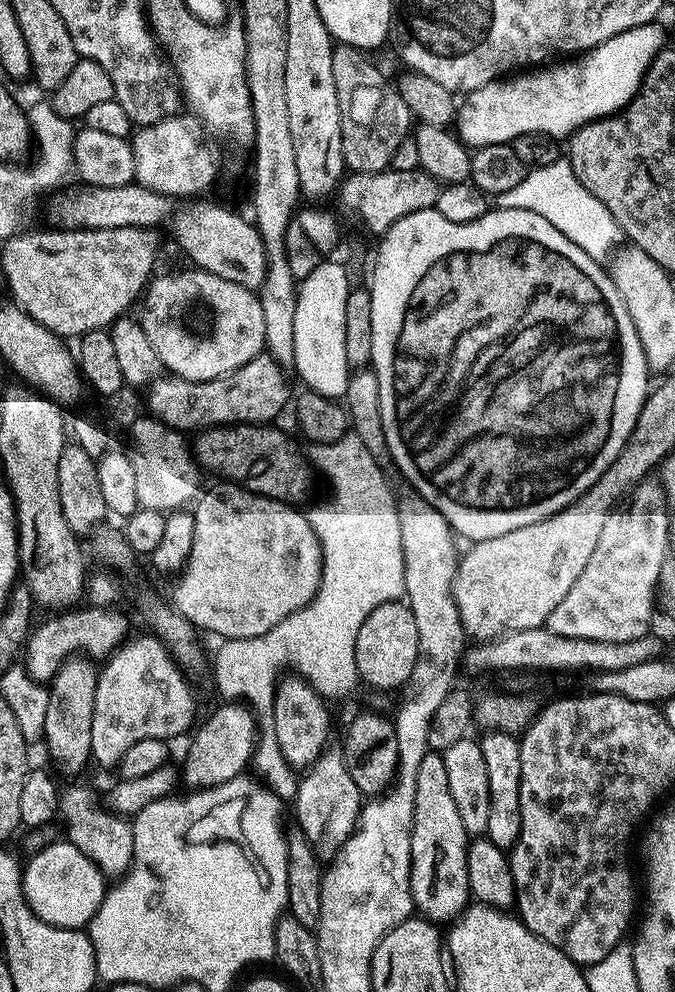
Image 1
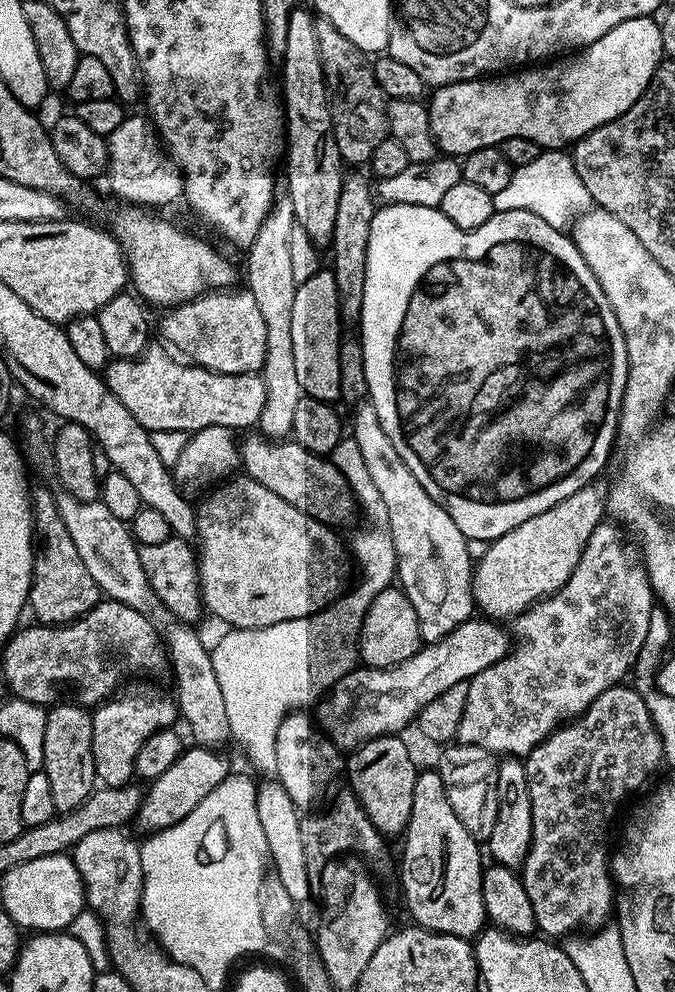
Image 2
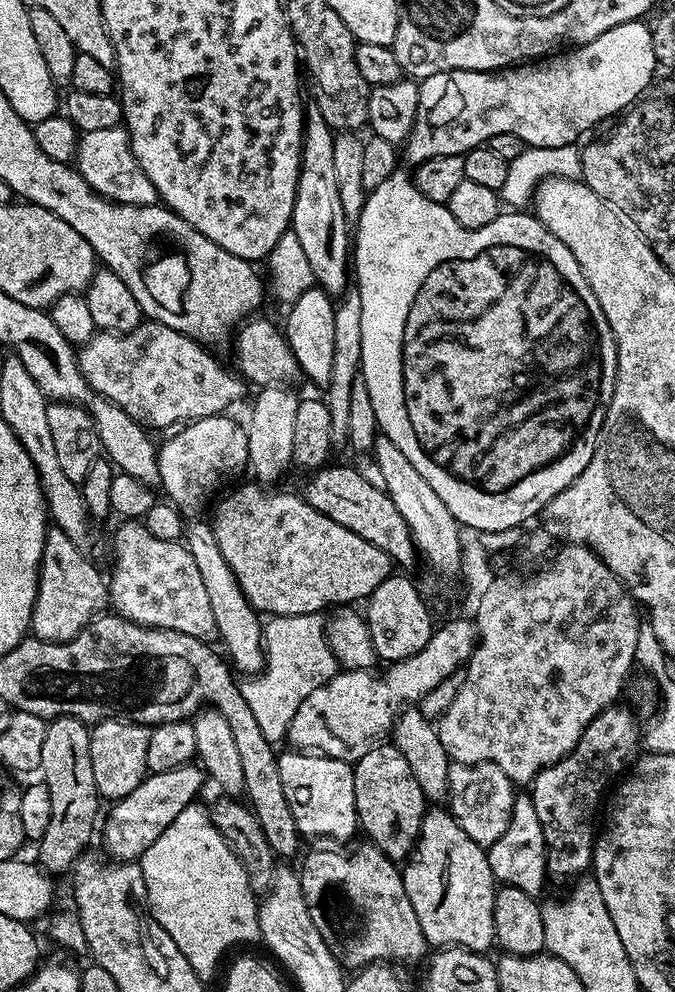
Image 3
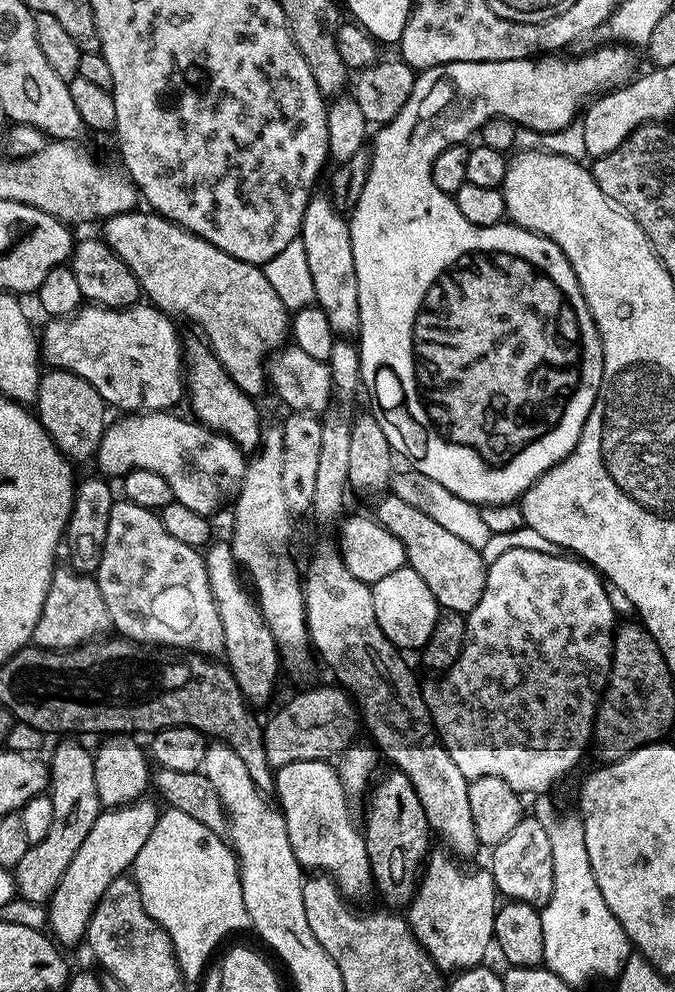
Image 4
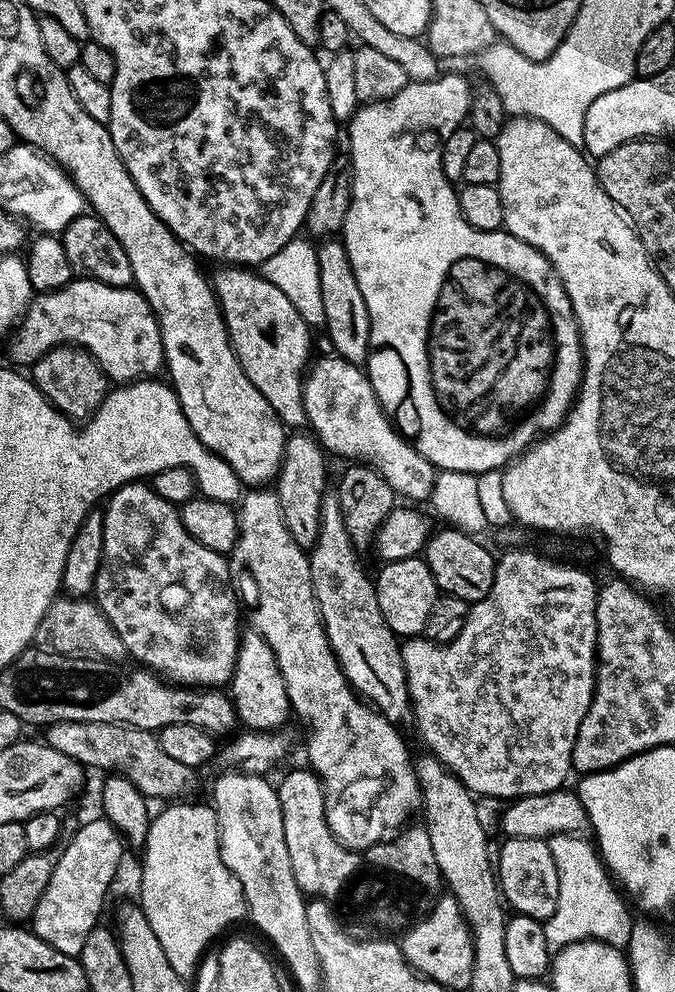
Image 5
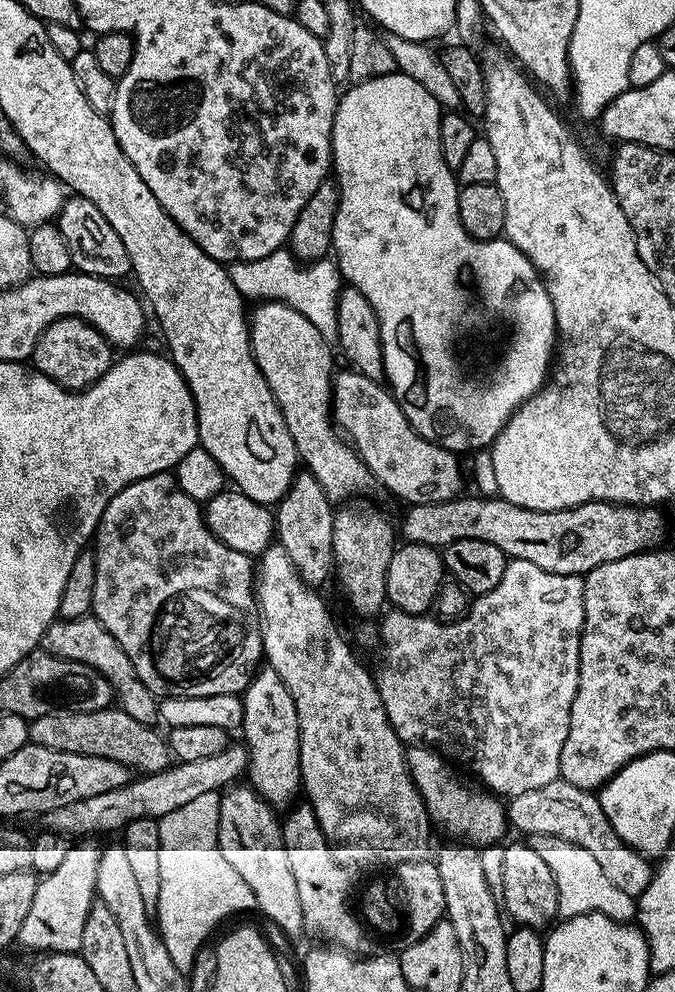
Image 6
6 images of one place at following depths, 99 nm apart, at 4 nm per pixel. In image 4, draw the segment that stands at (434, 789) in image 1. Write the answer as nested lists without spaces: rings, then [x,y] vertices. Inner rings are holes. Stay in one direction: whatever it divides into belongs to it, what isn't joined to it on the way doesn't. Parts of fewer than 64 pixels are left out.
[[[433,851],[423,865],[416,893],[406,908],[406,919],[441,973],[455,974],[485,963],[484,955],[494,944],[498,893],[491,871],[463,868],[460,865],[463,863],[453,853],[439,851]]]

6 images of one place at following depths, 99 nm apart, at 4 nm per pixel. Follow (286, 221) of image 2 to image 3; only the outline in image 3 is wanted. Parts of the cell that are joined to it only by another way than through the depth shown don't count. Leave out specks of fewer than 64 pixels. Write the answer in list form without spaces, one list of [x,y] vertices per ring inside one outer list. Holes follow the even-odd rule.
[[[264,386],[259,389],[252,413],[246,419],[248,433],[248,468],[261,485],[272,486],[275,480],[284,476],[292,464],[294,454],[294,421],[301,402],[299,395],[292,393],[288,386]]]

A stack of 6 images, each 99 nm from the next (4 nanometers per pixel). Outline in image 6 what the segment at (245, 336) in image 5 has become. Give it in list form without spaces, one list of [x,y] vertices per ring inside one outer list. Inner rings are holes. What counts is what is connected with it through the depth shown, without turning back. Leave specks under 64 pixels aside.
[[[266,300],[253,308],[248,322],[252,353],[282,410],[282,418],[286,418],[286,430],[294,438],[297,457],[318,478],[318,484],[333,502],[363,497],[363,492],[374,487],[372,472],[338,431],[332,414],[333,345],[298,310],[280,300]]]

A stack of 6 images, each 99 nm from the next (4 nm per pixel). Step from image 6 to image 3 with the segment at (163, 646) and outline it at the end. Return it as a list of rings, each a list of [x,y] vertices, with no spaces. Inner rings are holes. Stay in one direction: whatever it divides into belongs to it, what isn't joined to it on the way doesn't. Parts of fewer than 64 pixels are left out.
[[[124,520],[121,525],[112,536],[112,552],[116,555],[116,565],[113,566],[112,576],[110,572],[108,580],[111,607],[127,620],[142,624],[145,628],[169,628],[205,642],[211,641],[216,636],[214,610],[210,610],[210,597],[206,595],[206,586],[202,583],[202,574],[198,574],[194,558],[190,558],[190,550],[183,543],[154,538],[154,534],[150,534],[150,530],[146,530],[140,520]]]

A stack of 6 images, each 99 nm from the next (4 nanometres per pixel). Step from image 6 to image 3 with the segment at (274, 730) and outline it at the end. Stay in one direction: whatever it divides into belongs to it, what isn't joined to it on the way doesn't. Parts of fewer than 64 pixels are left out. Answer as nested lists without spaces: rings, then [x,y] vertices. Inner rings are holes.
[[[204,518],[189,519],[184,525],[182,543],[190,550],[190,558],[194,558],[198,574],[202,574],[206,595],[210,597],[210,610],[214,610],[216,636],[224,643],[223,651],[227,659],[243,674],[261,672],[264,668],[264,624],[261,613],[252,608],[246,594],[242,594],[238,578],[234,578],[234,570],[230,570],[230,562],[222,558],[222,549],[218,546],[218,538],[214,538],[211,523]]]

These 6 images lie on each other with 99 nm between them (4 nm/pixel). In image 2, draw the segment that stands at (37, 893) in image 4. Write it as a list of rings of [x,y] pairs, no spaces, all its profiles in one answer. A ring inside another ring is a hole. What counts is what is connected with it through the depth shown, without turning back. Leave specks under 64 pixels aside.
[[[75,702],[53,704],[47,709],[45,756],[42,771],[50,778],[50,791],[57,813],[63,814],[82,806],[97,787],[92,753],[92,712],[85,705]]]

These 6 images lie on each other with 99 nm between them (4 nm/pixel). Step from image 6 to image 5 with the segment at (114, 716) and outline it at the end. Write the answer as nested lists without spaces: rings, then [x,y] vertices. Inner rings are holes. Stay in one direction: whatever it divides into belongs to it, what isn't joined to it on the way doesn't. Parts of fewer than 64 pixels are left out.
[[[54,722],[43,729],[43,743],[50,745],[58,754],[74,758],[85,769],[101,768],[104,774],[119,774],[134,782],[136,789],[145,798],[160,802],[176,802],[188,798],[196,788],[197,769],[182,766],[182,762],[170,758],[162,750],[156,732],[135,728],[129,724],[110,722]]]

